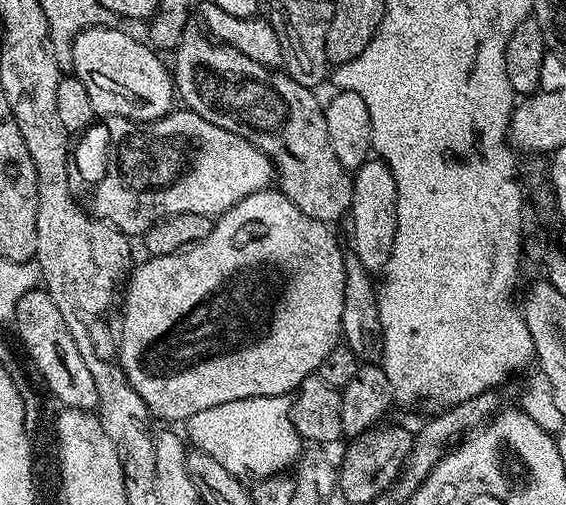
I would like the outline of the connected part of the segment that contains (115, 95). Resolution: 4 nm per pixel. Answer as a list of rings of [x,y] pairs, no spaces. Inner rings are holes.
[[[119,26],[87,28],[77,34],[71,47],[71,68],[75,77],[85,86],[89,102],[93,102],[93,110],[100,117],[123,116],[138,122],[161,119],[172,111],[171,99],[174,101],[177,96],[172,73],[168,65],[167,68],[163,65],[159,57],[162,55],[150,43],[140,40],[134,40],[129,33],[122,32]]]

